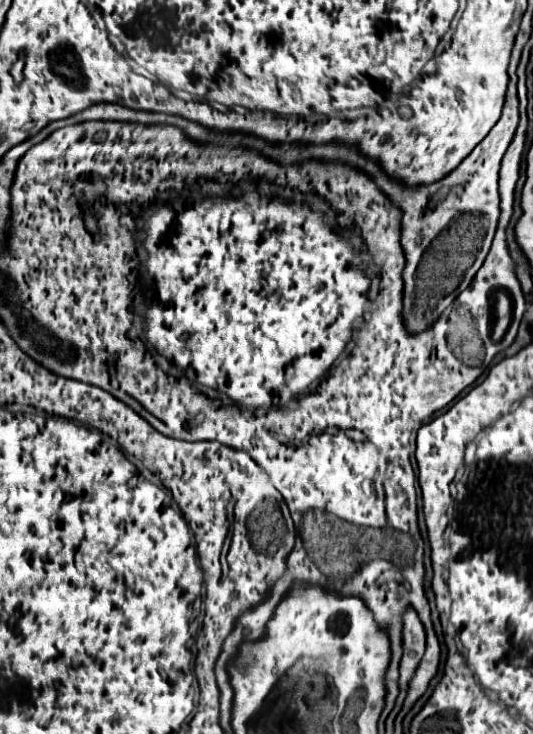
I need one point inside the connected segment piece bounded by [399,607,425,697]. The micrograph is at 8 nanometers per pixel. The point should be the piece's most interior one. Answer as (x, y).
(413, 633)

